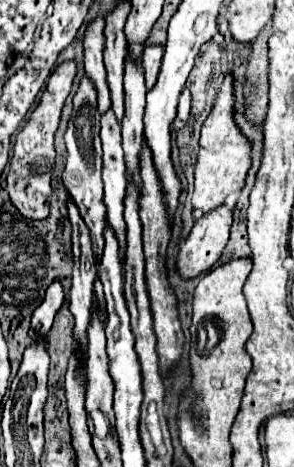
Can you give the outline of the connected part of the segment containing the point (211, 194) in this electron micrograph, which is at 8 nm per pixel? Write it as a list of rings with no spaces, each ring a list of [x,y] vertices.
[[[227,74],[221,86],[221,94],[215,102],[215,108],[201,128],[199,146],[201,150],[197,154],[197,164],[193,172],[195,190],[193,190],[191,204],[193,204],[193,214],[207,214],[219,208],[231,192],[237,192],[245,186],[247,170],[251,166],[251,144],[233,122],[233,78],[231,74]]]

